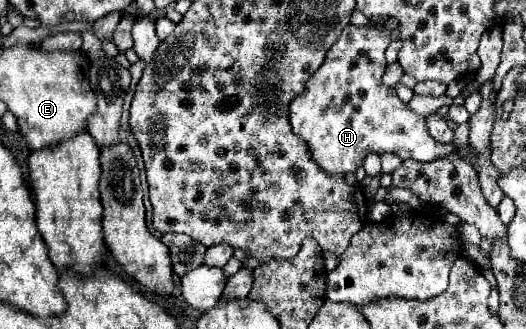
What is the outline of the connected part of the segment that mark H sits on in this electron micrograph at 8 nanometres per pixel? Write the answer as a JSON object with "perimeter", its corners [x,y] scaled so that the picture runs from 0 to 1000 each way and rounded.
{"perimeter":[[[671,79],[652,85],[644,122],[622,158],[618,195],[587,237],[576,286],[549,316],[553,395],[580,426],[591,480],[629,535],[675,529],[698,468],[747,462],[762,486],[785,480],[819,492],[869,462],[895,492],[895,450],[869,456],[861,438],[831,438],[808,389],[808,359],[789,347],[770,310],[724,249],[736,182],[732,152],[743,134],[743,103],[728,79]]]}

